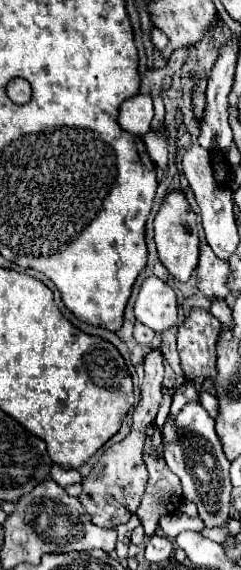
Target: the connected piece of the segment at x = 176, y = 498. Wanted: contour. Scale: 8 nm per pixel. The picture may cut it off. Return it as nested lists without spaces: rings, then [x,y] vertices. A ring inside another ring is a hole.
[[[150,453],[143,454],[143,460],[147,465],[149,481],[135,515],[143,521],[145,535],[151,537],[157,529],[159,517],[179,507],[183,491],[177,475],[165,467],[164,461],[159,461],[158,457]]]

